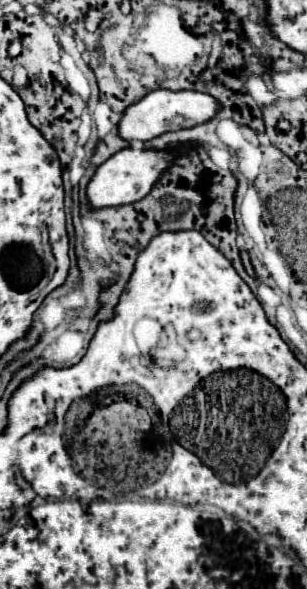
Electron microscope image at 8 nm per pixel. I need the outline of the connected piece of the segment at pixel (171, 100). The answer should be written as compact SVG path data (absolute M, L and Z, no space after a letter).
M154 90L150 94L146 94L142 100L138 100L136 104L128 106L126 112L122 114L120 122L118 122L118 136L126 142L148 142L164 132L170 130L178 130L178 128L192 128L198 126L202 122L208 122L210 118L214 118L216 110L220 108L220 104L206 92L198 92L198 90Z

